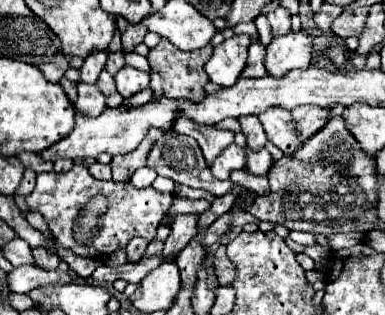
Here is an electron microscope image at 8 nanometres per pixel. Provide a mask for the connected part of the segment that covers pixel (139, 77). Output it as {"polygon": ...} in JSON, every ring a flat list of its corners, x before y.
{"polygon":[[123,66,117,74,115,74,115,82,117,82,117,92,123,98,129,98,145,88,149,88,149,74,131,66]]}

